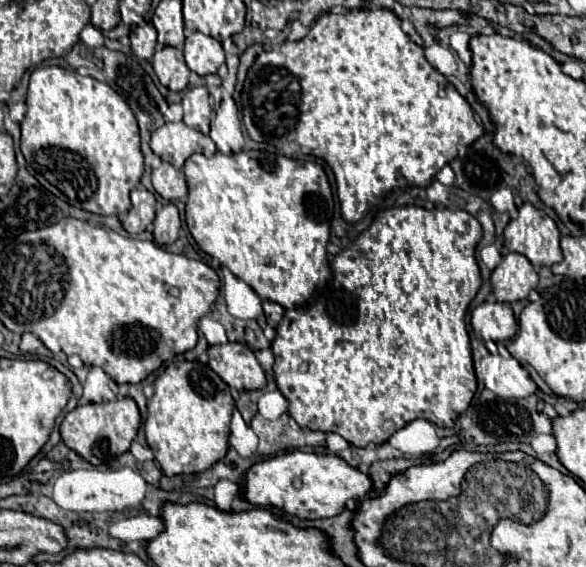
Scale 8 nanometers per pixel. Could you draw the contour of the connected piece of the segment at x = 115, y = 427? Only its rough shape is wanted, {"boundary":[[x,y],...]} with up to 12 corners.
{"boundary":[[133,398],[85,404],[59,430],[93,464],[129,450],[141,424]]}

